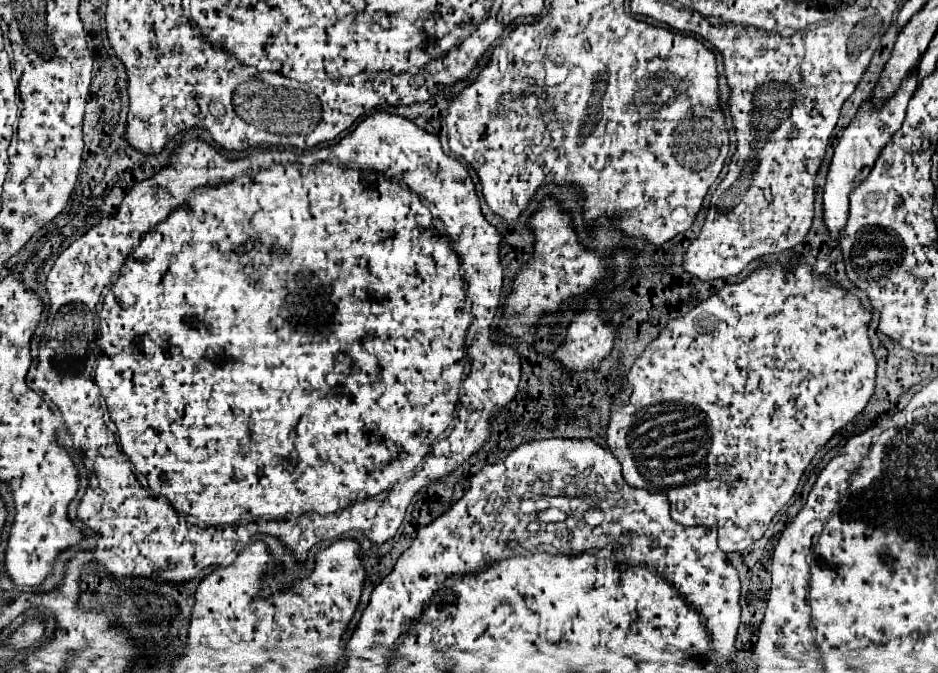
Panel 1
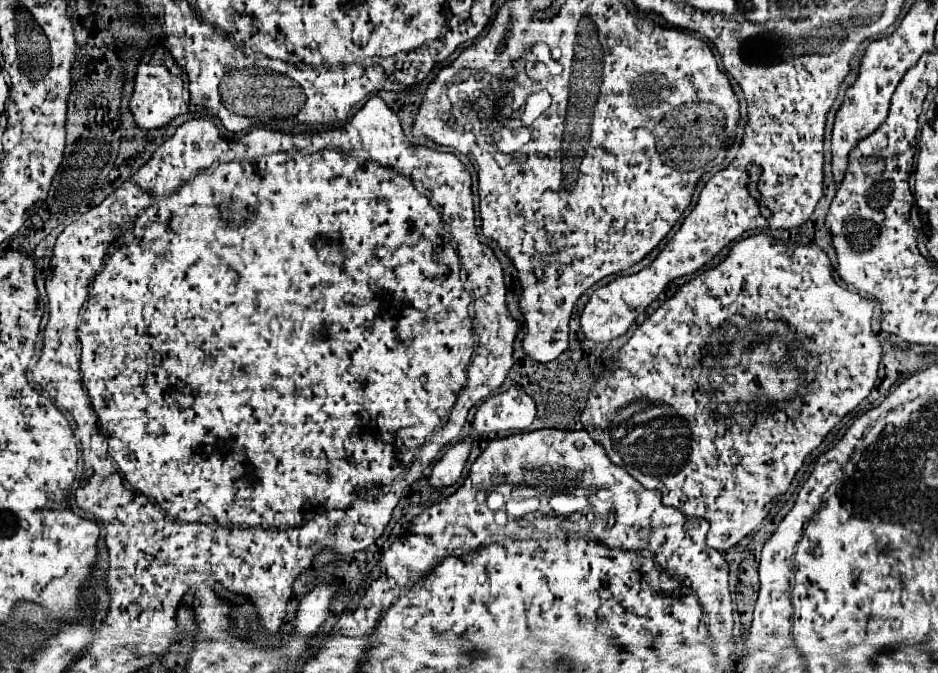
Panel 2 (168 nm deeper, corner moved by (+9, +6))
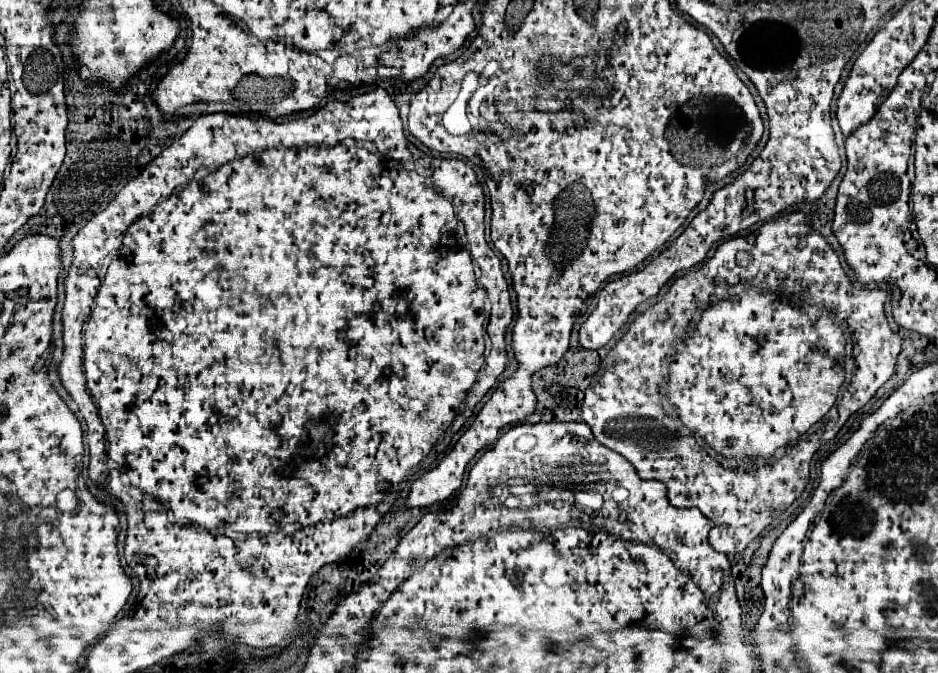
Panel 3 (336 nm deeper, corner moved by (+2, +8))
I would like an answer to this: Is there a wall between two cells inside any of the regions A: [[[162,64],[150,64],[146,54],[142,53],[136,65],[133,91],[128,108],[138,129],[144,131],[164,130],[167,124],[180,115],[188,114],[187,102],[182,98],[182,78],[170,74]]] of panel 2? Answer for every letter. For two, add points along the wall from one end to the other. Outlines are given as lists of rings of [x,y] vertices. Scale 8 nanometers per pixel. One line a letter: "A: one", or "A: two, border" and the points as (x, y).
A: one

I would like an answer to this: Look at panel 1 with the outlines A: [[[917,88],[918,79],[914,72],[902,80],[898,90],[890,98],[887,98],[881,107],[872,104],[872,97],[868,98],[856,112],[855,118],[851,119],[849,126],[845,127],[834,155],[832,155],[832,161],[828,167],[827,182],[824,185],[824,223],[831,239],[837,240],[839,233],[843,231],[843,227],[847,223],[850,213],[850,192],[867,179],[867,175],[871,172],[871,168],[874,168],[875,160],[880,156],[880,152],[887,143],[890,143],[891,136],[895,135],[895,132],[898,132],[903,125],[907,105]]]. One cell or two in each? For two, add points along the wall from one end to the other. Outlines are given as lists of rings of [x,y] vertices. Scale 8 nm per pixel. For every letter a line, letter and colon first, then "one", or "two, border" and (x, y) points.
A: one

